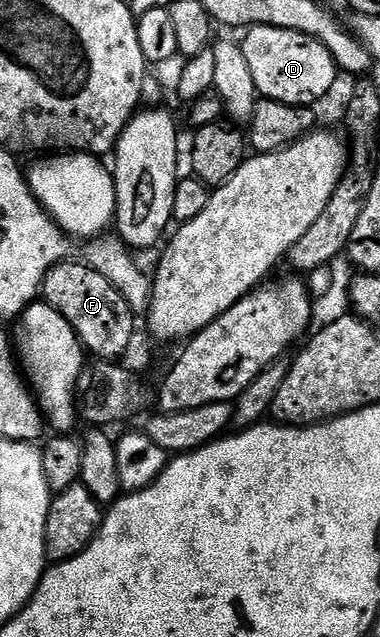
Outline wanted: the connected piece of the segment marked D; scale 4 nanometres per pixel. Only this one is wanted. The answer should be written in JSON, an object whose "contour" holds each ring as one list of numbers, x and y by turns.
{"contour":[[250,26,240,39,243,56,251,68,255,88,261,98,270,98,288,106,313,107,317,100,331,92,339,81,337,61,319,40,303,32,291,32,274,26]]}

